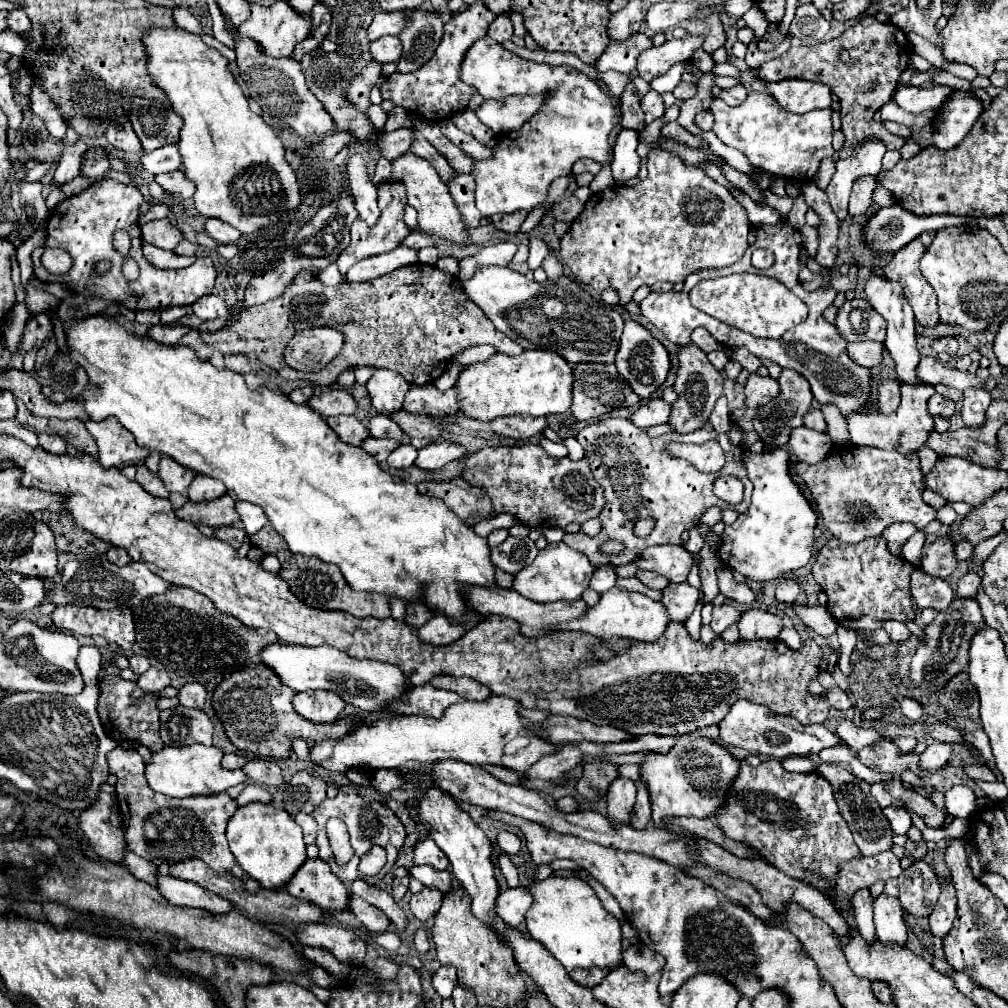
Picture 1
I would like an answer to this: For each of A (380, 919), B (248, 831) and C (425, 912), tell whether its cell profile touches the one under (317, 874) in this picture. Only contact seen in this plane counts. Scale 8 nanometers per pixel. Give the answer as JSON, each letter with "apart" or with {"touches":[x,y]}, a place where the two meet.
{"A":{"touches":[350,901]},"B":{"touches":[295,872]},"C":"apart"}

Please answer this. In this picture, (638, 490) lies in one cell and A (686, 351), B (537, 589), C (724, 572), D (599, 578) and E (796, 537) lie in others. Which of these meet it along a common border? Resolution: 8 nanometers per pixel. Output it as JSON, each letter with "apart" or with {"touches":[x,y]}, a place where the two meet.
{"A":{"touches":[690,431]},"B":{"touches":[580,551]},"C":"apart","D":{"touches":[605,565]},"E":{"touches":[748,480]}}

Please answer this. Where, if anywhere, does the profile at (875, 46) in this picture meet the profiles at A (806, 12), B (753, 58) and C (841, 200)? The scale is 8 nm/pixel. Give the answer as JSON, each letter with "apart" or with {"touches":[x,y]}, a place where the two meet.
{"A":{"touches":[810,42]},"B":{"touches":[775,58]},"C":{"touches":[861,141]}}

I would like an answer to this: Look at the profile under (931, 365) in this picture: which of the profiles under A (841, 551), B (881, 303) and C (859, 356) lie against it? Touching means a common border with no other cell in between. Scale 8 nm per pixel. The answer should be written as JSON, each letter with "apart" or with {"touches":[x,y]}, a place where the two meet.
{"A":"apart","B":{"touches":[916,370]},"C":"apart"}

